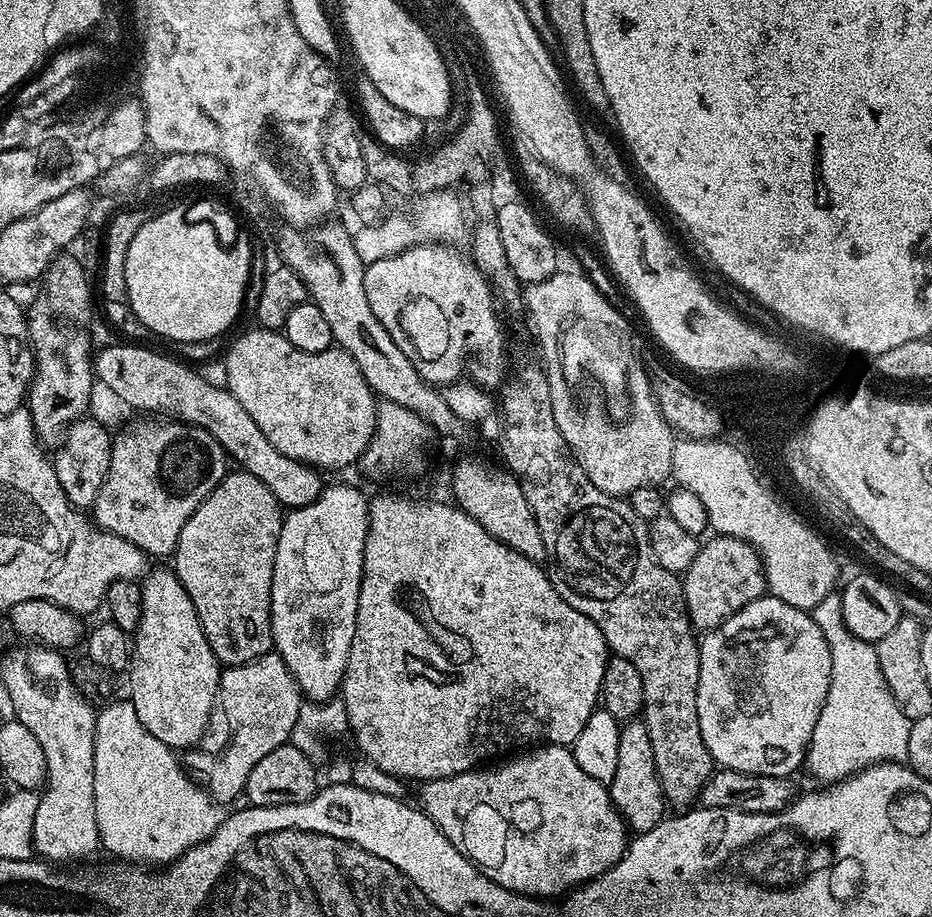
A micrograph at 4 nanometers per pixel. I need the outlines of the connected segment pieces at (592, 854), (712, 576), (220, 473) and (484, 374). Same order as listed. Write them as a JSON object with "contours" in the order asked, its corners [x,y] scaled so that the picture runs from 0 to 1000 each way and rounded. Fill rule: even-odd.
{"contours":[[[[600,811],[575,814],[561,822],[554,822],[545,828],[549,827],[550,829],[545,829],[542,833],[534,834],[533,838],[515,835],[505,842],[497,842],[483,848],[456,851],[452,856],[450,880],[467,896],[470,905],[474,905],[474,909],[479,909],[479,914],[483,919],[502,938],[505,938],[521,957],[534,962],[534,966],[539,966],[543,971],[559,973],[562,977],[601,979],[613,973],[615,968],[631,963],[639,955],[645,955],[650,949],[655,949],[655,944],[659,944],[670,935],[676,919],[676,907],[670,897],[670,893],[666,892],[665,887],[661,884],[657,877],[657,869],[652,867],[651,858],[642,854],[637,848],[630,846],[624,840],[624,835],[620,835],[620,831],[614,826],[613,819],[608,815]]],[[[771,582],[752,592],[745,613],[732,625],[734,660],[744,686],[752,690],[769,685],[779,674],[821,649],[820,614],[799,589]]],[[[167,456],[150,457],[155,458],[139,463],[134,471],[123,472],[116,516],[97,558],[112,579],[144,591],[160,607],[183,607],[195,574],[245,518],[247,502],[222,467],[196,460],[171,462]]],[[[481,264],[445,266],[422,279],[398,285],[392,291],[391,305],[402,346],[443,394],[458,420],[488,419],[499,406],[505,418],[520,425],[538,422],[546,405],[545,375],[532,346],[534,328],[527,309],[505,278],[497,279]],[[489,362],[494,362],[494,384],[481,384]]]]}

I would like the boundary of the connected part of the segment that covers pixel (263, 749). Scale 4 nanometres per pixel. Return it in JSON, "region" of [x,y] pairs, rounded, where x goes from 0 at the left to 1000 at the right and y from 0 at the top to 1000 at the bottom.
{"region":[[[294,709],[276,720],[241,727],[236,734],[236,745],[238,768],[245,771],[245,794],[249,797],[249,804],[240,821],[229,831],[221,858],[227,865],[229,872],[246,875],[262,868],[264,848],[268,848],[273,831],[285,827],[290,818],[298,818],[298,814],[310,810],[320,784],[324,756],[307,722],[303,722]]]}

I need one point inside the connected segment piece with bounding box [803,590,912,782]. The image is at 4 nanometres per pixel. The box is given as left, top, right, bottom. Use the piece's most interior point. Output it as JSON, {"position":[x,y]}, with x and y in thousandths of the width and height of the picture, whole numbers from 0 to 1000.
{"position":[923,790]}

